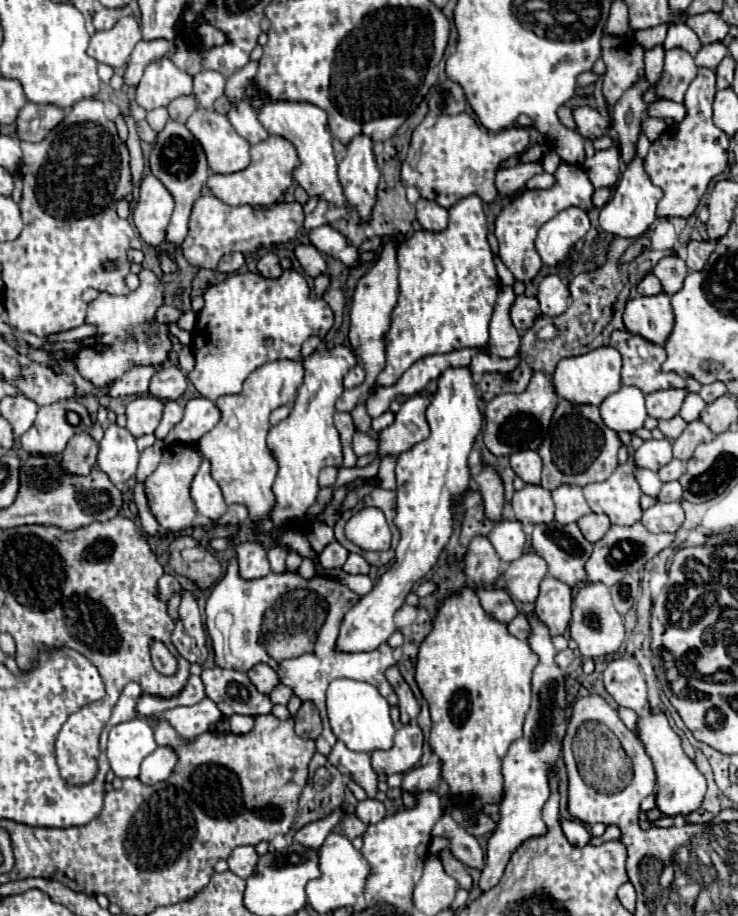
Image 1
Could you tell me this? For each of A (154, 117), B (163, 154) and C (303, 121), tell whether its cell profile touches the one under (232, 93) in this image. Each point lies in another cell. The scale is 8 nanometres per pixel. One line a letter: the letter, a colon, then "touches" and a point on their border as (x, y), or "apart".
A: apart
B: apart
C: touches (245, 88)

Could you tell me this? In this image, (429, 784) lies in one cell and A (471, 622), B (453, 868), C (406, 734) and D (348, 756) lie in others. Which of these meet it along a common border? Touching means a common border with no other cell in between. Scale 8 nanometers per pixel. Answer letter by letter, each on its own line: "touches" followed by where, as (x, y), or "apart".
A: touches (440, 770)
B: apart
C: touches (409, 769)
D: apart

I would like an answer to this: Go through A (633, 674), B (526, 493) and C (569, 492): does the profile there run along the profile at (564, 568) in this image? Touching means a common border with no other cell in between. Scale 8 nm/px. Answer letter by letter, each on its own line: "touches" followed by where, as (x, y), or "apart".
A: apart
B: touches (542, 523)
C: touches (564, 524)

